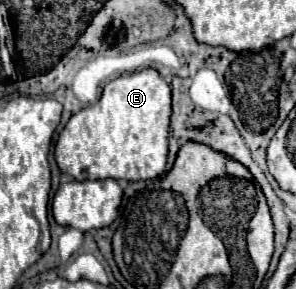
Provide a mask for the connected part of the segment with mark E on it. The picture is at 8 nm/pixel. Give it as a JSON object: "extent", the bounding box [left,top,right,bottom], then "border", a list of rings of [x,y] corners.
{"extent":[55,69,171,181],"border":[[[143,69],[143,71],[121,75],[105,85],[101,99],[95,105],[81,109],[67,121],[67,125],[63,127],[55,143],[55,161],[61,173],[71,175],[75,181],[155,179],[165,171],[165,163],[167,163],[169,117],[171,117],[171,87],[163,81],[163,77],[155,69]]]}

